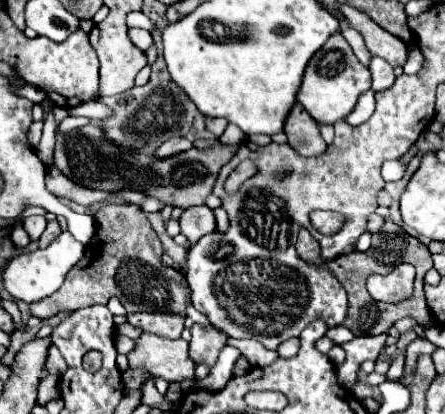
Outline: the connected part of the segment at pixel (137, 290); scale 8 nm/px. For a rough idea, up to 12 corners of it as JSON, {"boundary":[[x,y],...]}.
{"boundary":[[106,204],[84,258],[56,294],[46,320],[108,304],[128,314],[186,316],[190,286],[162,264],[136,204]]}

